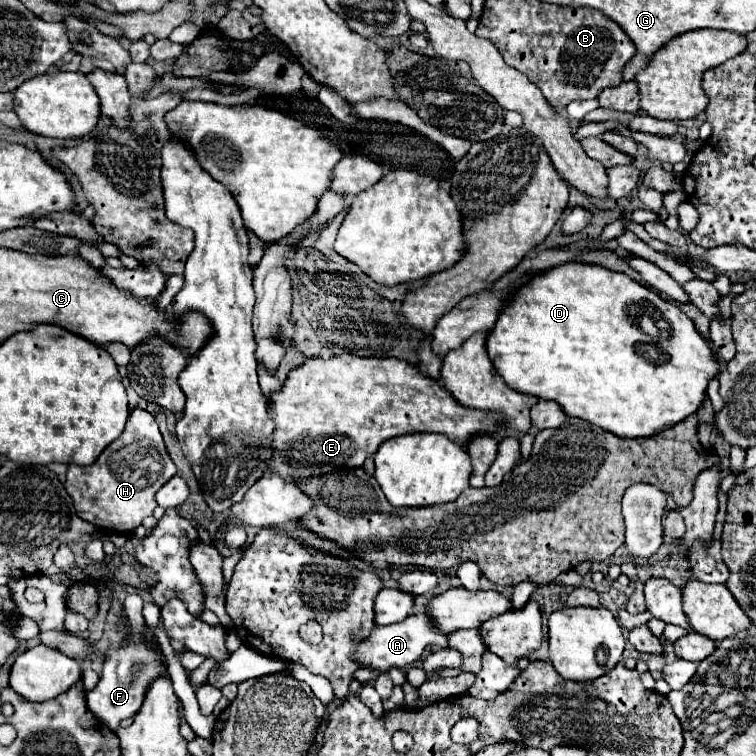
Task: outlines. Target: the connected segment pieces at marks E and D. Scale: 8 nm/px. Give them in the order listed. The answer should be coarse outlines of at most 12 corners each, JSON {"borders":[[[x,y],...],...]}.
{"borders":[[[312,357],[272,393],[268,469],[362,467],[392,437],[466,445],[472,411],[400,359]],[[562,263],[502,305],[510,389],[632,439],[720,371],[674,303]]]}

